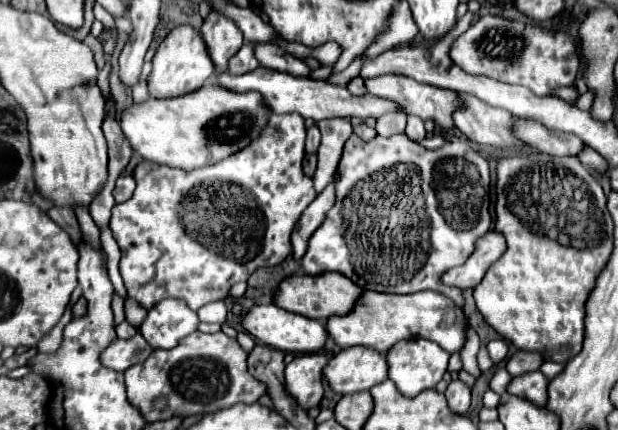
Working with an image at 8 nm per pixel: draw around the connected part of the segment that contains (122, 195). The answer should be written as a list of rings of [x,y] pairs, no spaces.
[[[122,174],[122,176],[116,180],[116,188],[114,188],[114,198],[116,198],[116,202],[126,202],[128,198],[132,198],[134,188],[136,188],[134,178],[128,176],[128,174]]]

